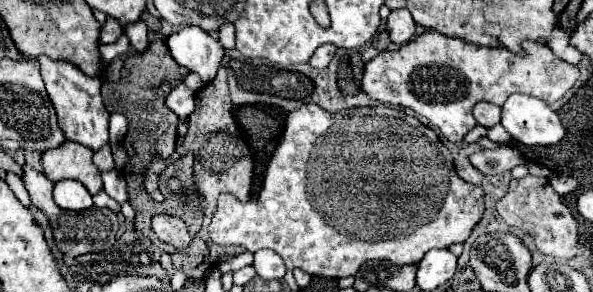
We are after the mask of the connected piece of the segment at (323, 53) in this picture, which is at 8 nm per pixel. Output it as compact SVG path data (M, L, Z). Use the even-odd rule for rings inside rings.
M324 44L324 46L320 46L316 52L314 52L314 56L310 58L310 66L312 68L326 68L328 64L330 64L330 60L334 58L334 52L336 52L336 46L332 46L332 44Z

